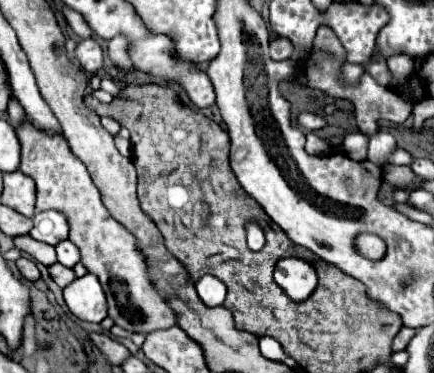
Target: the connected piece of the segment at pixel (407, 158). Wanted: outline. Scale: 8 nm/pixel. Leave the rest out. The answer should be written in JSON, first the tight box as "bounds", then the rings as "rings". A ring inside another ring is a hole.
{"bounds":[387,147,413,165],"rings":[[[397,147],[397,149],[387,157],[387,163],[389,163],[389,165],[411,165],[411,163],[413,163],[413,157],[411,157],[405,149]]]}

